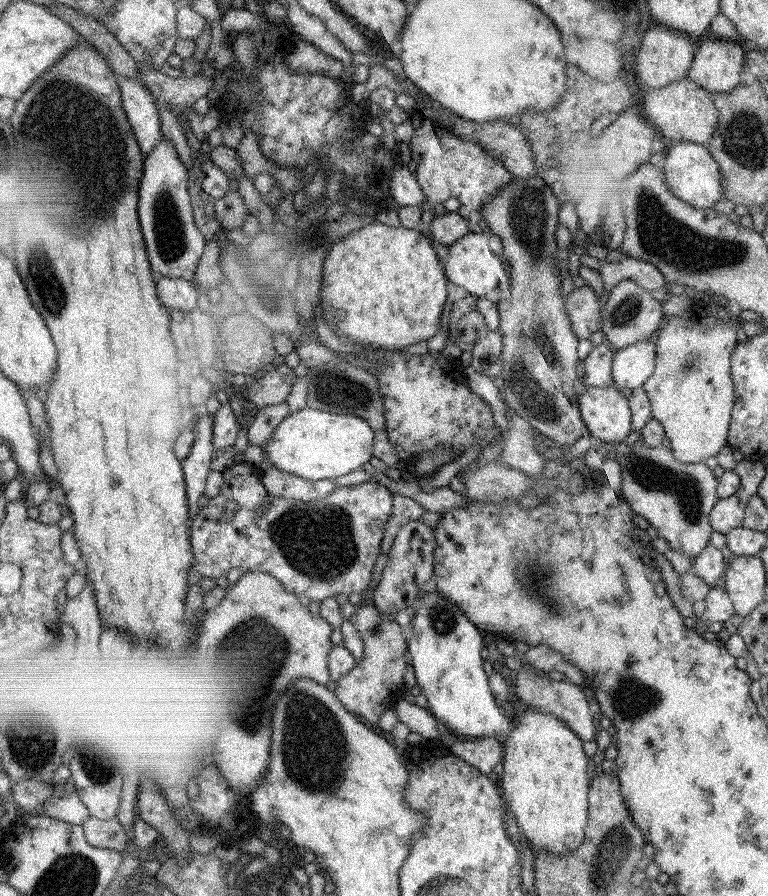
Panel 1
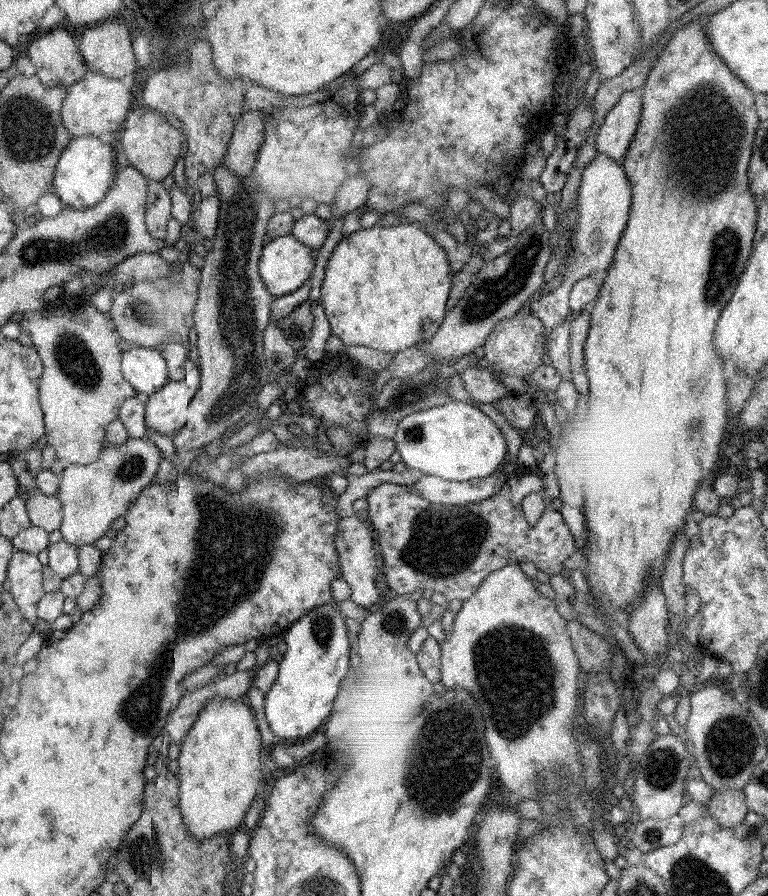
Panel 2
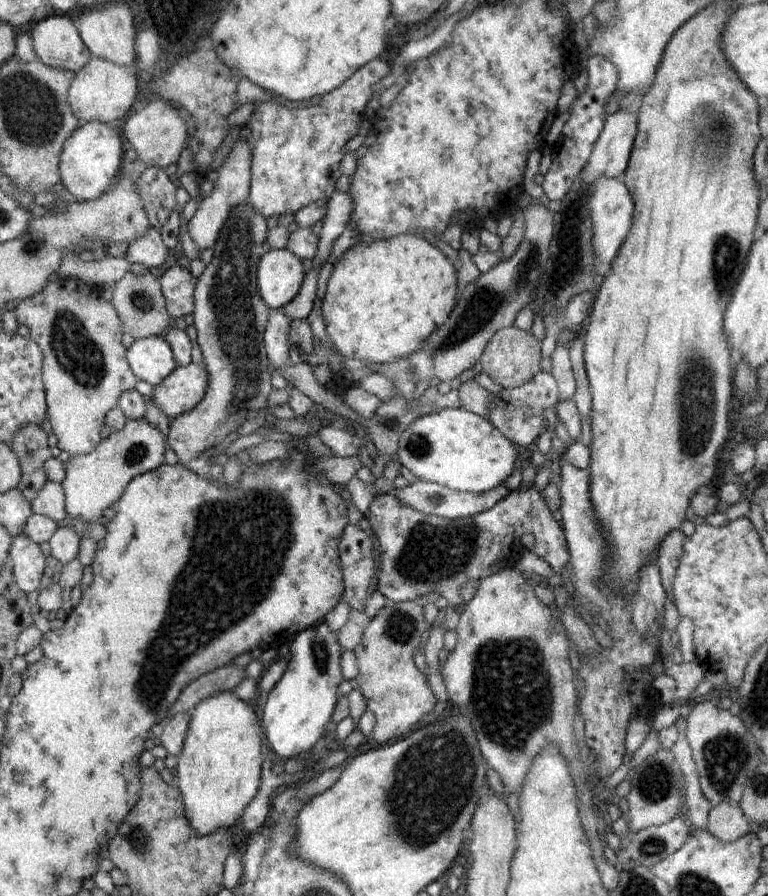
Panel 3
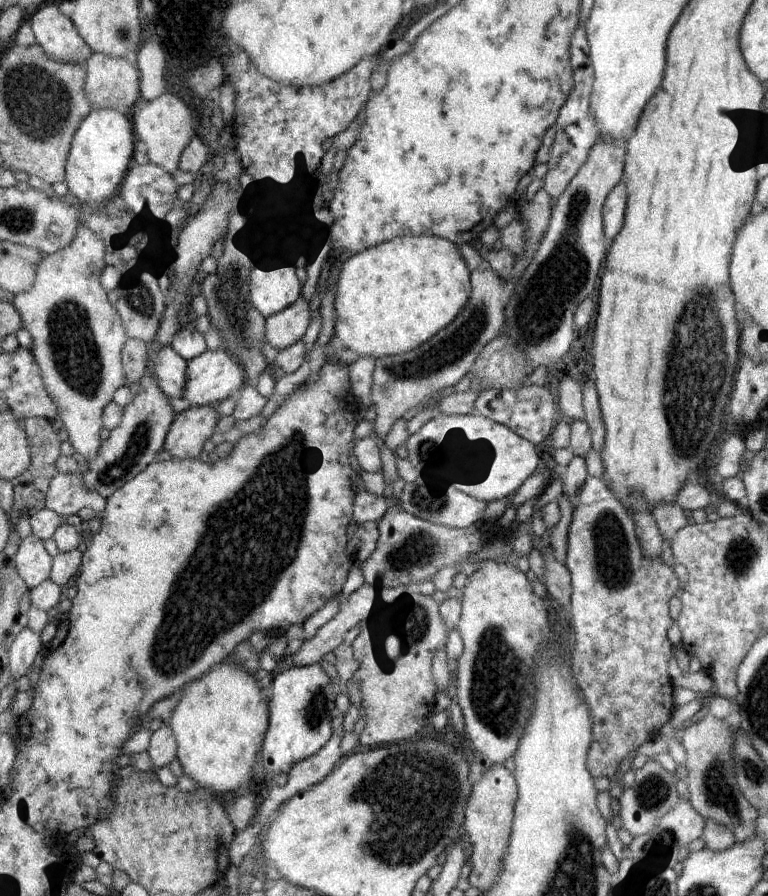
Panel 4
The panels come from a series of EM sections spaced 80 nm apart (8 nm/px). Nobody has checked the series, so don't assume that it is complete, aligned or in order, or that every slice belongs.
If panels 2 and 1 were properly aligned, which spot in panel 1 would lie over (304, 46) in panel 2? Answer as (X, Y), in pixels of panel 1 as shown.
(468, 66)

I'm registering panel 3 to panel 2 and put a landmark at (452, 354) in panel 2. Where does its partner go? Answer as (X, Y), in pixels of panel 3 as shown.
(451, 364)

